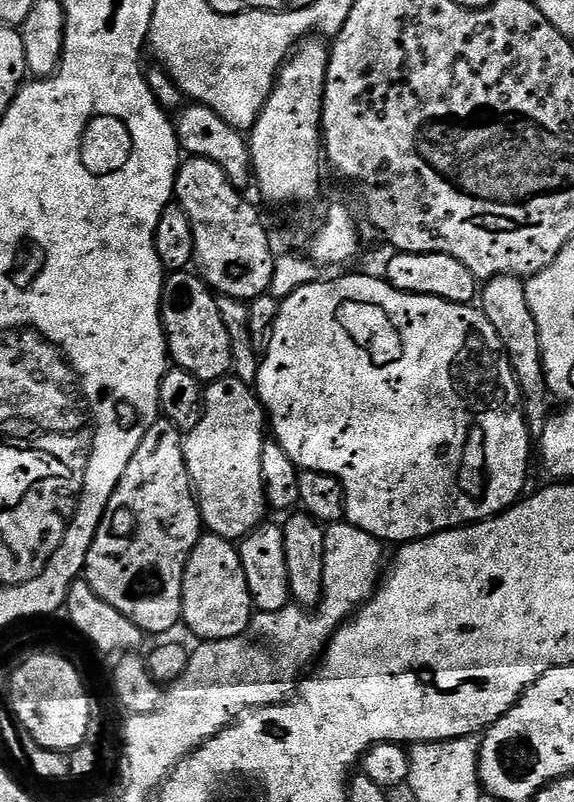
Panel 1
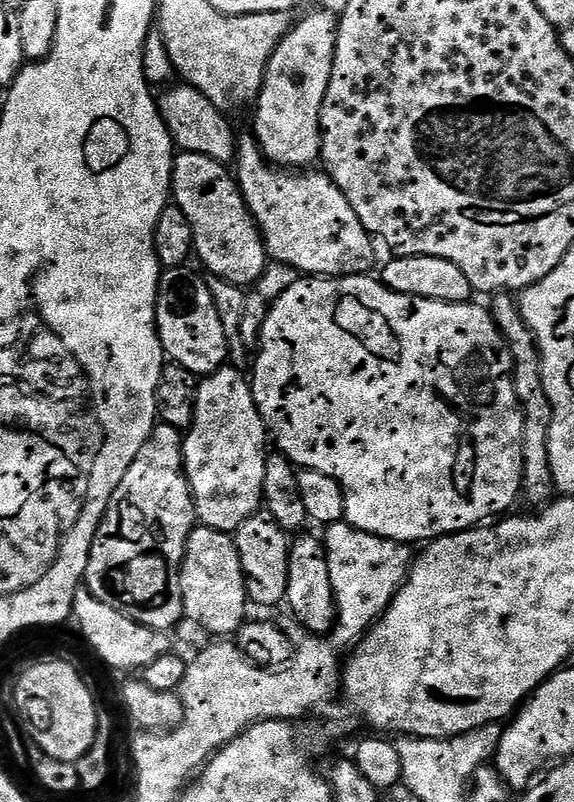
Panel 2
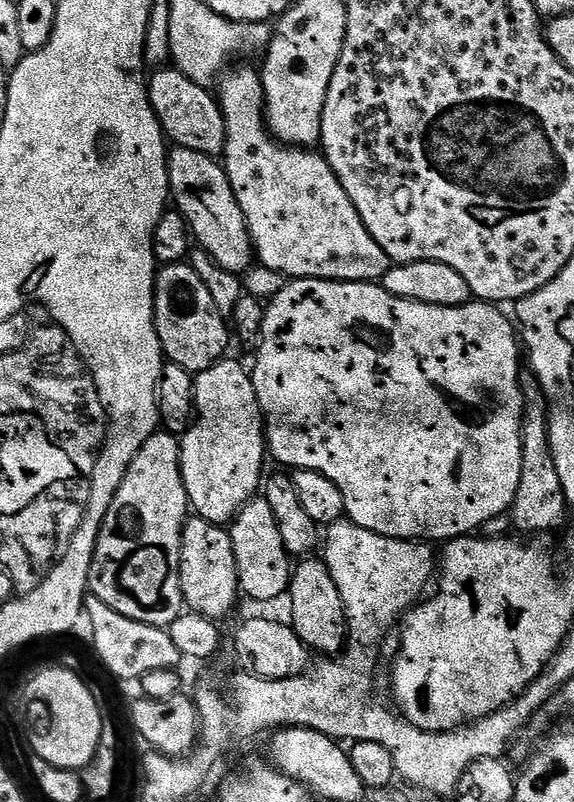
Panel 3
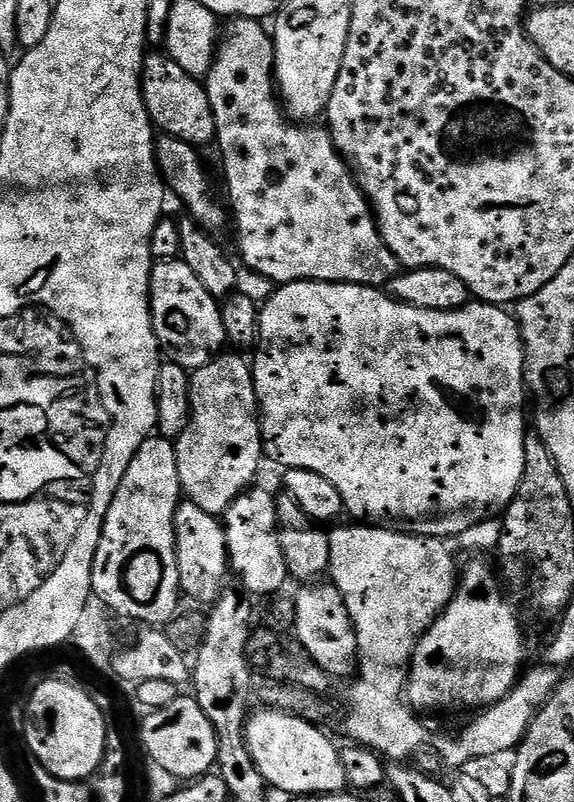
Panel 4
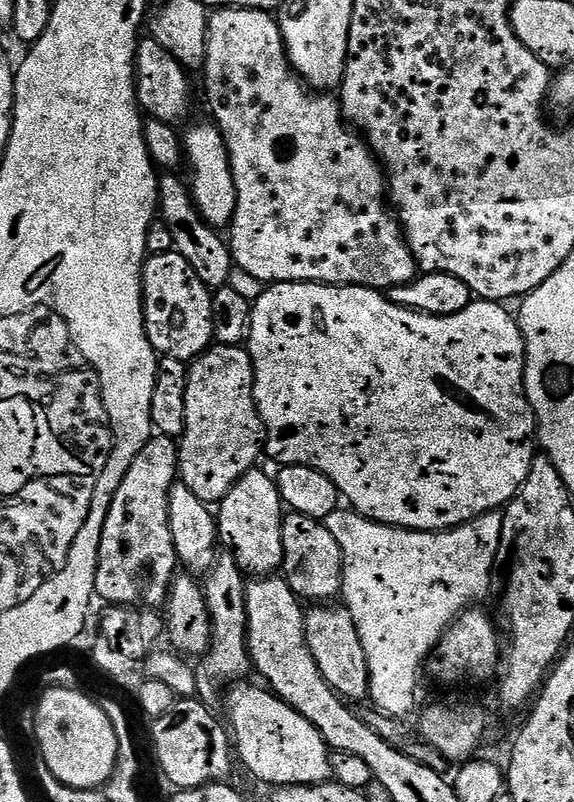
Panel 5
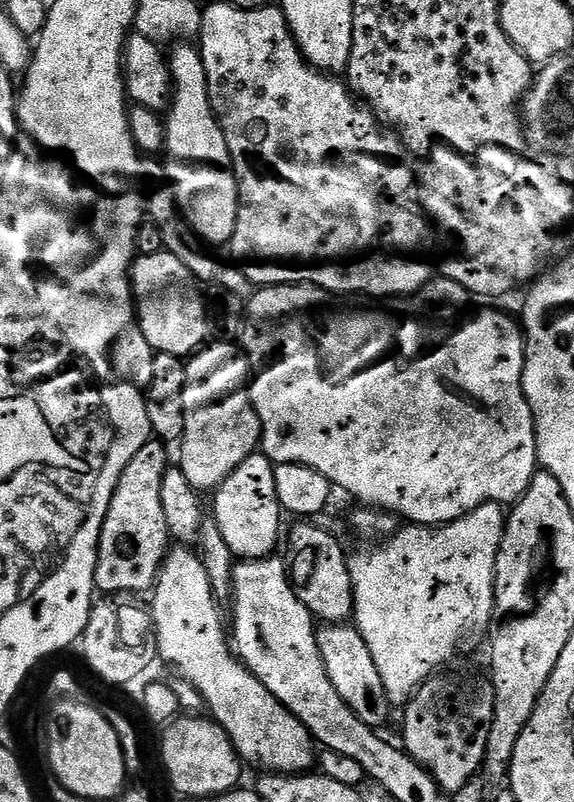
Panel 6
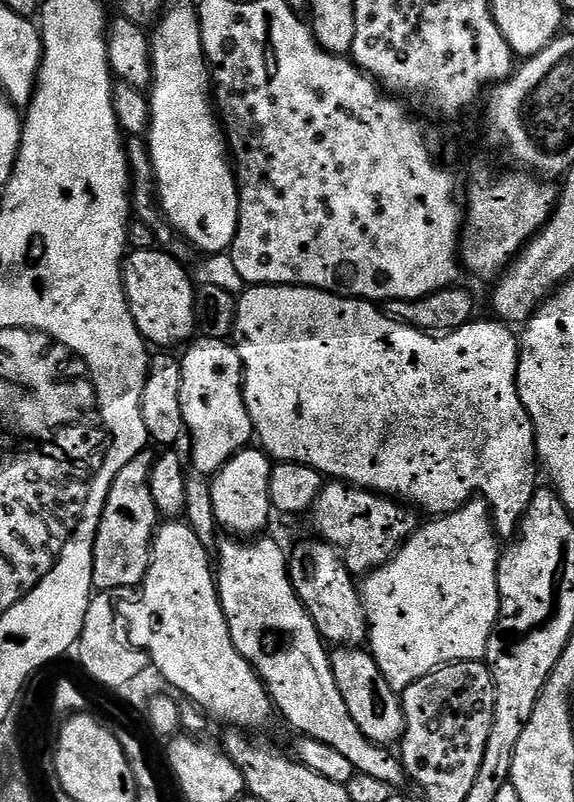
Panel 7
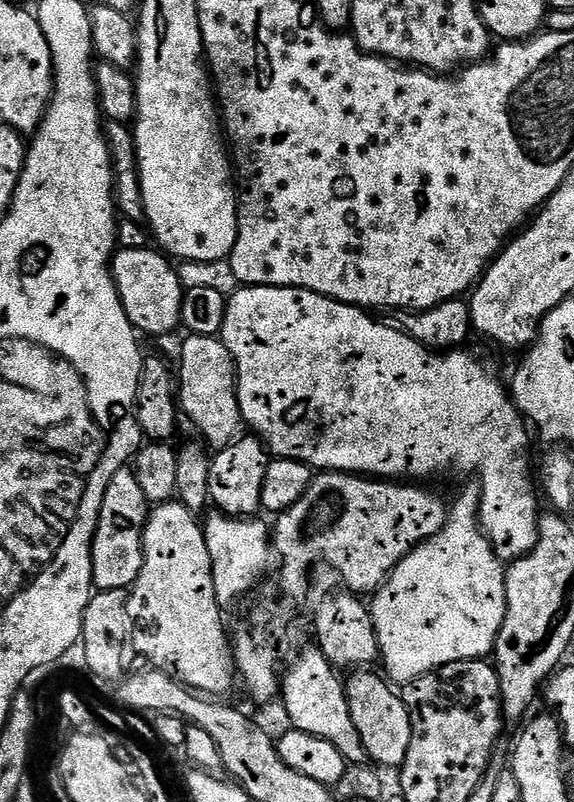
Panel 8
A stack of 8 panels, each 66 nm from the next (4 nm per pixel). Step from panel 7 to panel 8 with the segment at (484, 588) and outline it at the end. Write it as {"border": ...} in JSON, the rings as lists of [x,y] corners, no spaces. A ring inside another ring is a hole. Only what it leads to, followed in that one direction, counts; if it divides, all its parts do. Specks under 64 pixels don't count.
{"border":[[[476,478],[469,480],[472,481],[465,486],[464,493],[456,501],[451,501],[444,528],[428,540],[423,540],[413,552],[407,552],[371,597],[370,611],[380,647],[379,659],[382,664],[384,660],[382,672],[393,685],[403,686],[422,678],[427,672],[436,671],[441,658],[467,657],[468,627],[490,623],[492,596],[502,598],[506,594],[505,565],[496,557],[492,544],[480,529],[480,482]]]}

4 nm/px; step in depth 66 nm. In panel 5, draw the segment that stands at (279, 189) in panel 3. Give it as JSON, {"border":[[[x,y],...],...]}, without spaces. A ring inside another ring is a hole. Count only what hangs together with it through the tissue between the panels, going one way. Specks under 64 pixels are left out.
{"border":[[[218,8],[209,15],[208,18],[208,42],[204,54],[204,88],[208,91],[208,104],[212,107],[211,119],[217,128],[220,129],[222,138],[228,147],[228,157],[232,167],[232,177],[234,178],[234,190],[236,191],[236,219],[230,225],[230,247],[232,249],[232,259],[235,267],[246,270],[246,274],[254,274],[254,278],[264,281],[265,285],[290,284],[299,282],[302,284],[335,284],[337,286],[355,286],[357,288],[375,288],[377,290],[387,290],[394,286],[408,284],[415,280],[418,275],[416,260],[412,257],[412,251],[409,250],[407,242],[404,241],[404,233],[400,227],[399,220],[396,219],[389,201],[386,199],[386,173],[382,167],[381,161],[377,160],[372,149],[368,147],[363,135],[357,134],[340,115],[340,101],[332,94],[317,94],[309,89],[308,85],[297,76],[296,71],[292,69],[292,63],[288,60],[288,52],[284,48],[284,39],[280,33],[279,19],[271,11],[261,10],[259,8]]]}

